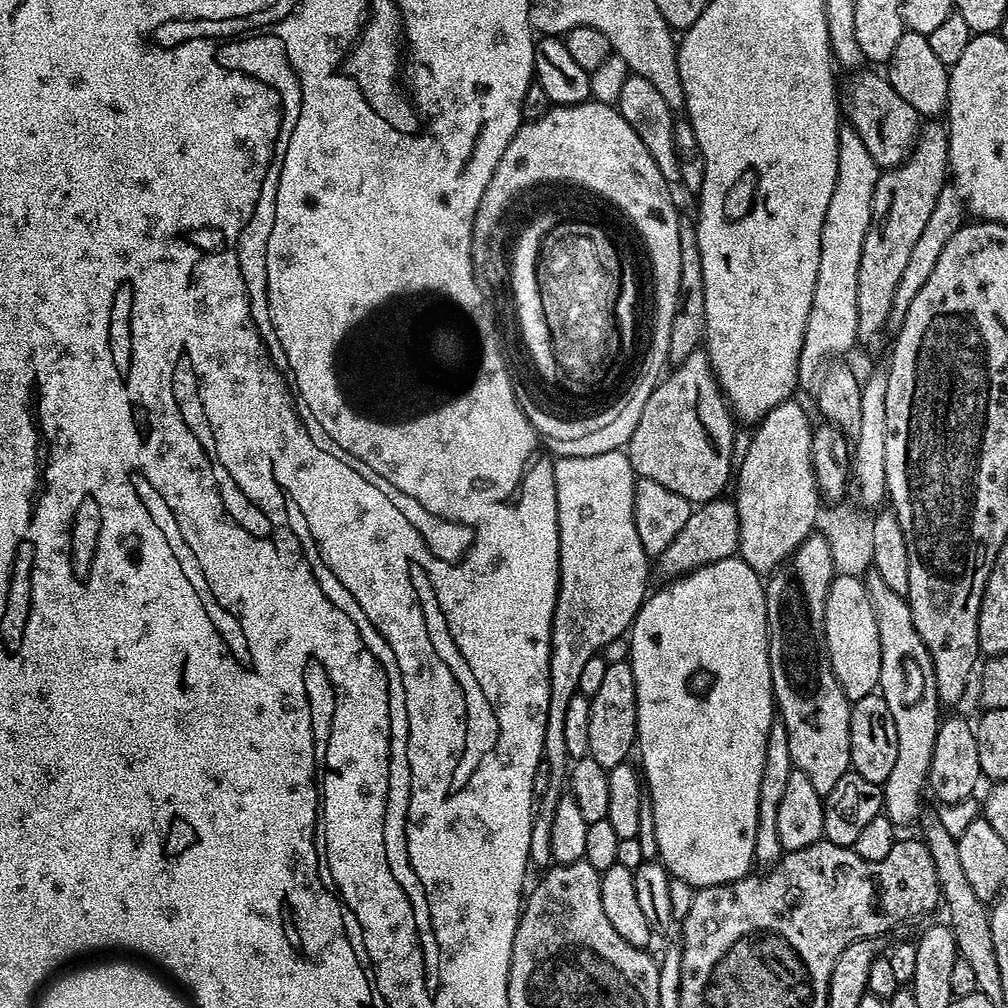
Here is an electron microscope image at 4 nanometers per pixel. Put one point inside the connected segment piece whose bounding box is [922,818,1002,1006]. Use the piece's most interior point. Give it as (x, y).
(969, 918)

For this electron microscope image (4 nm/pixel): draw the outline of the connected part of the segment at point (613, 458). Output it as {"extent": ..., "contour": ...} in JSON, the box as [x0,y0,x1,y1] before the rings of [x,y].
{"extent":[529,450,650,867],"contour":[[[617,450],[589,457],[559,457],[553,463],[556,505],[558,506],[558,530],[560,531],[560,587],[556,589],[556,609],[552,615],[552,649],[550,650],[550,703],[547,707],[546,734],[543,735],[544,763],[550,770],[550,779],[544,795],[538,798],[533,813],[529,861],[536,867],[547,867],[552,861],[550,829],[554,822],[554,810],[565,793],[570,774],[569,750],[563,736],[566,709],[570,698],[579,693],[578,681],[586,662],[601,655],[607,644],[631,629],[638,610],[649,595],[648,564],[650,557],[638,542],[638,530],[634,526],[634,486],[638,479],[627,451]]]}

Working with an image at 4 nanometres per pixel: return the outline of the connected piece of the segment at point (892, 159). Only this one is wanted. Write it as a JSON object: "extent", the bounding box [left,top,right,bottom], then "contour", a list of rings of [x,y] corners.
{"extent":[846,75,920,168],"contour":[[[883,75],[864,76],[848,92],[846,120],[862,138],[862,146],[874,158],[877,168],[899,168],[908,159],[920,129],[920,115],[894,90]]]}

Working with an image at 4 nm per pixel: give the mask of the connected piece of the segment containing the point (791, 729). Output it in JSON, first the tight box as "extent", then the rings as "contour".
{"extent":[764,534,852,798],"contour":[[[813,534],[795,548],[792,555],[767,577],[764,585],[766,598],[766,622],[768,623],[768,661],[772,694],[778,709],[778,719],[786,726],[790,738],[790,758],[795,771],[806,774],[814,790],[821,798],[828,796],[838,783],[838,778],[852,767],[850,758],[850,714],[852,704],[846,698],[834,670],[824,641],[824,615],[826,614],[826,594],[830,590],[832,577],[837,575],[831,558],[826,537]]]}

